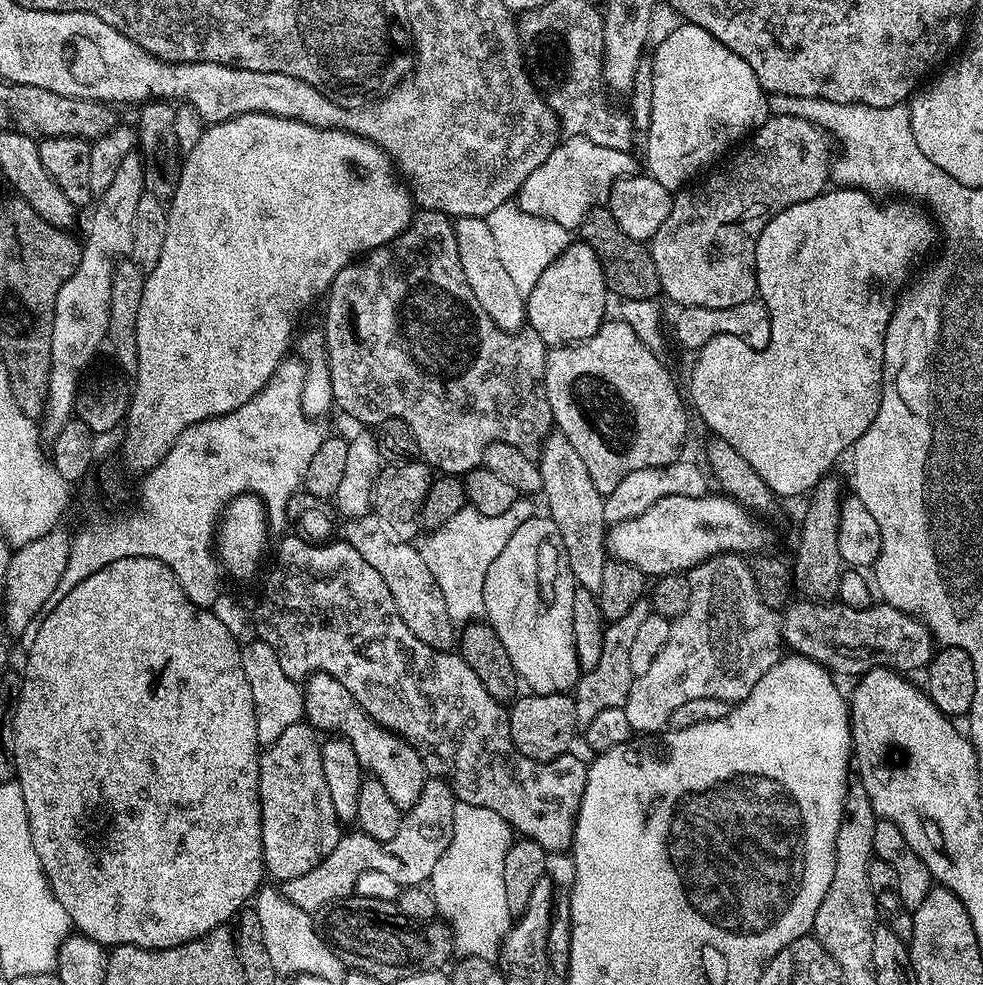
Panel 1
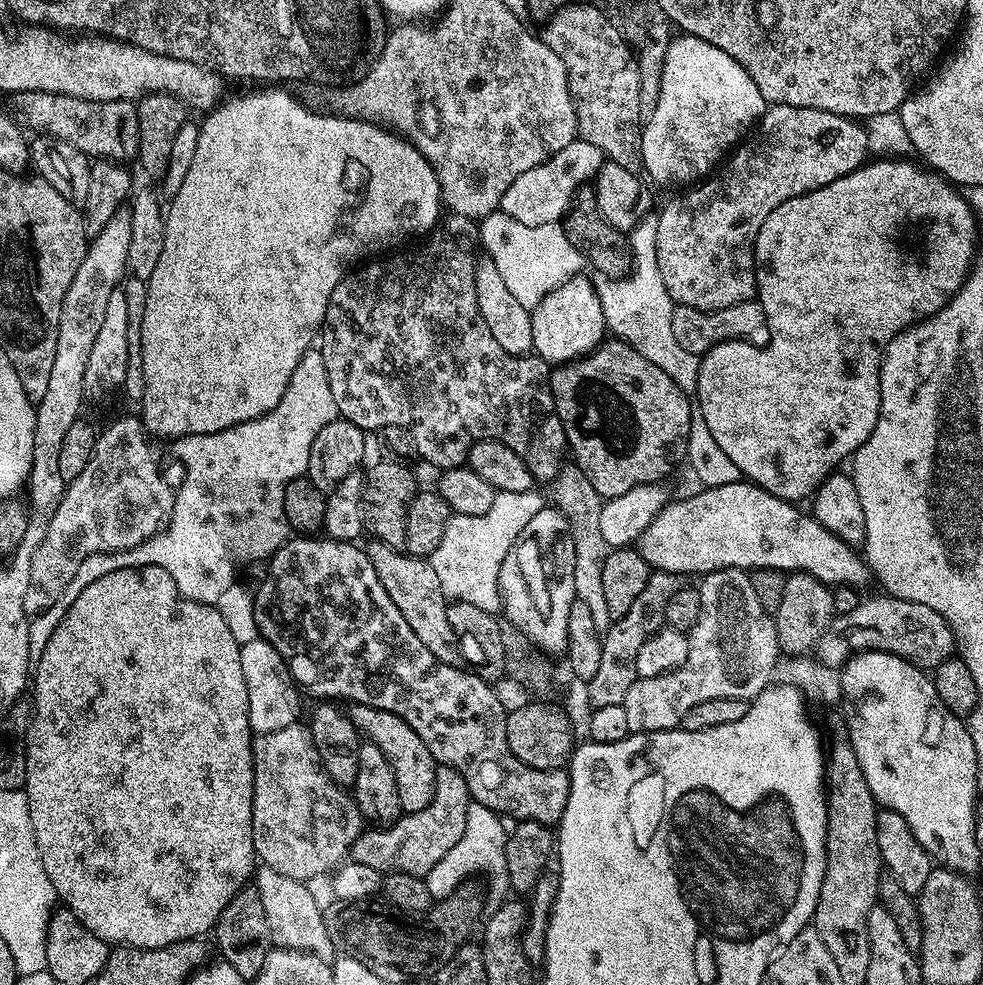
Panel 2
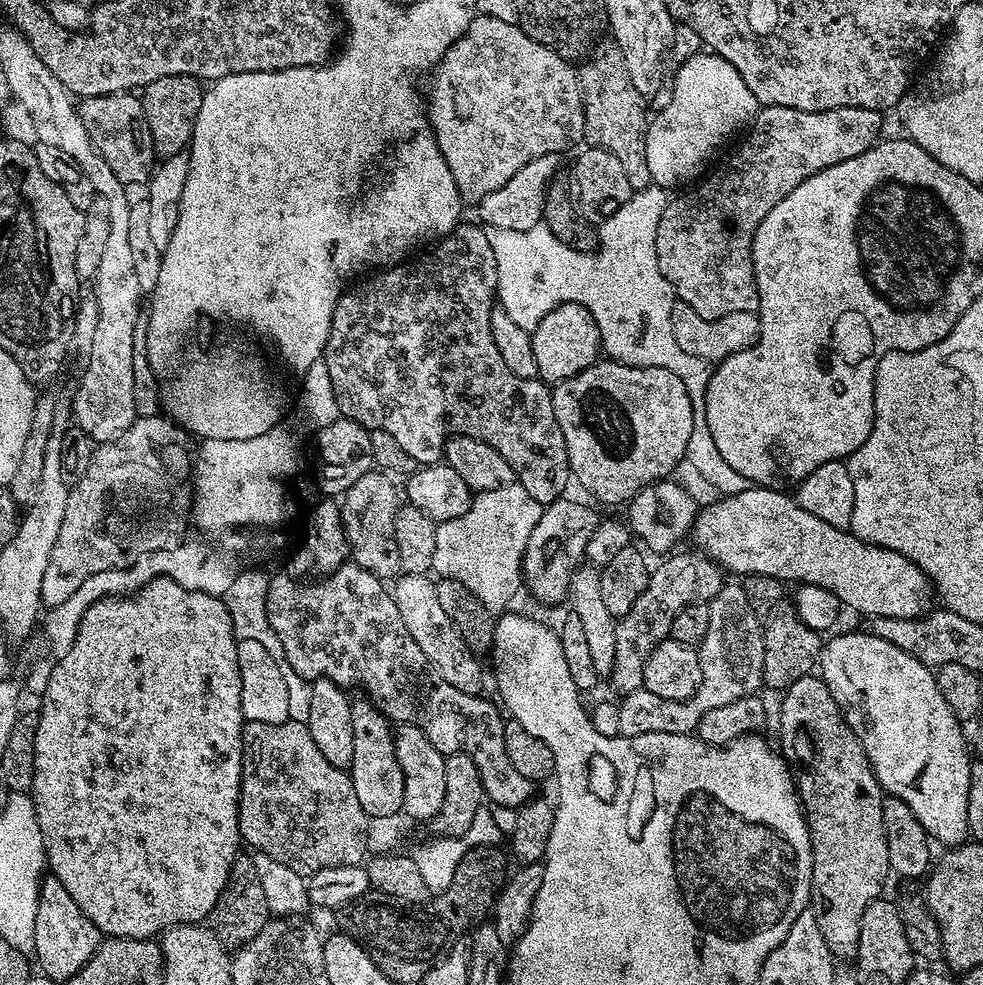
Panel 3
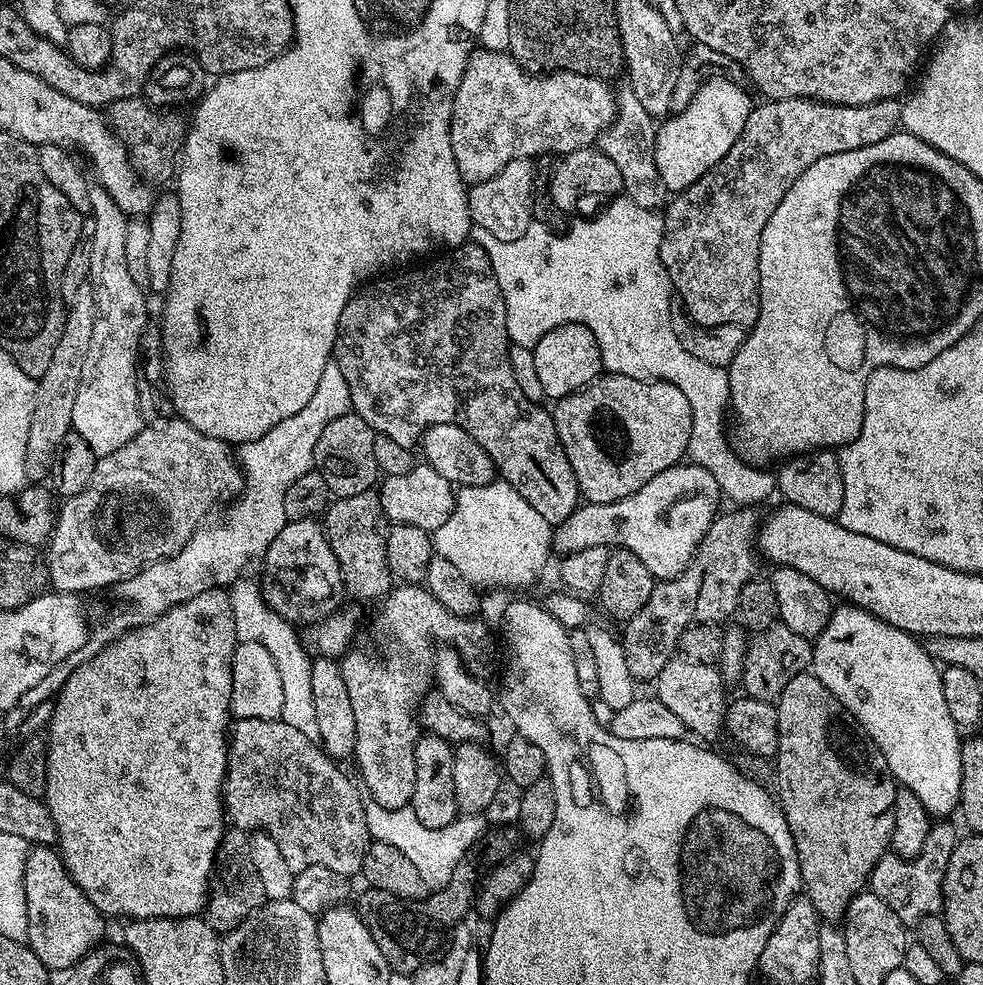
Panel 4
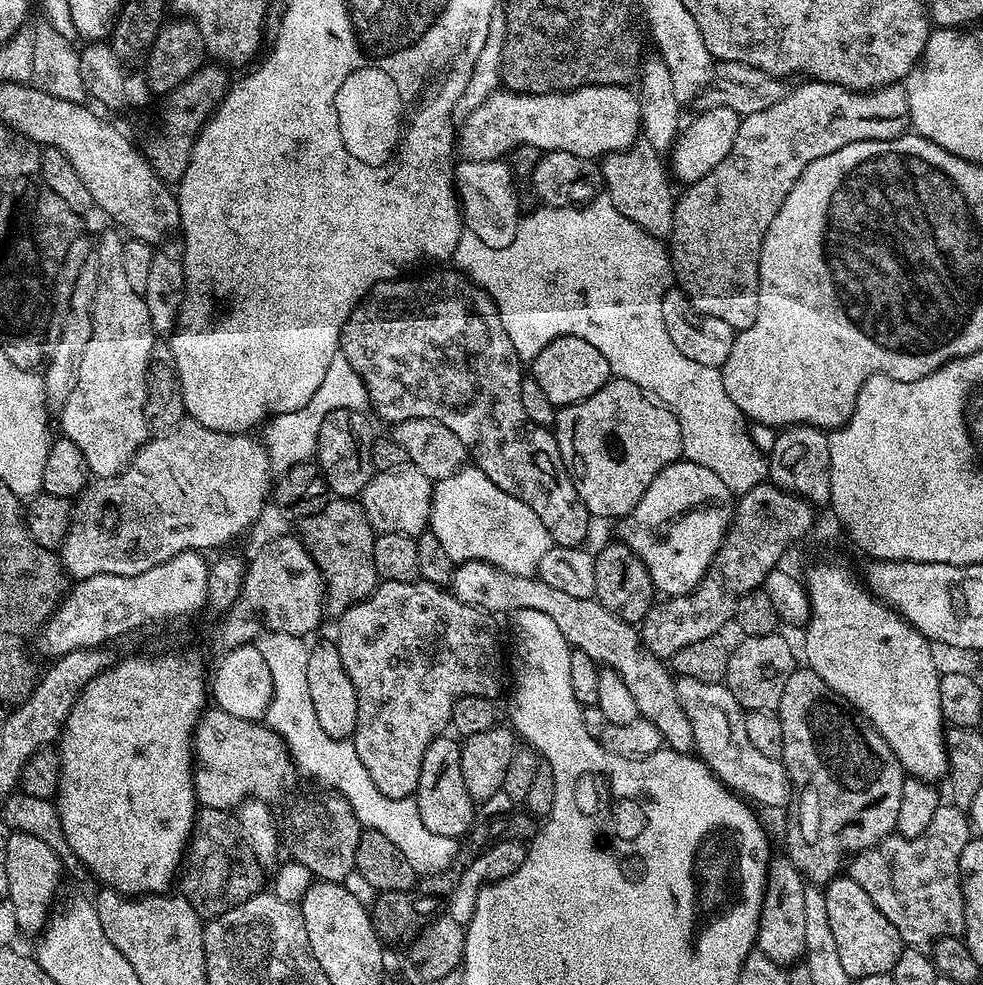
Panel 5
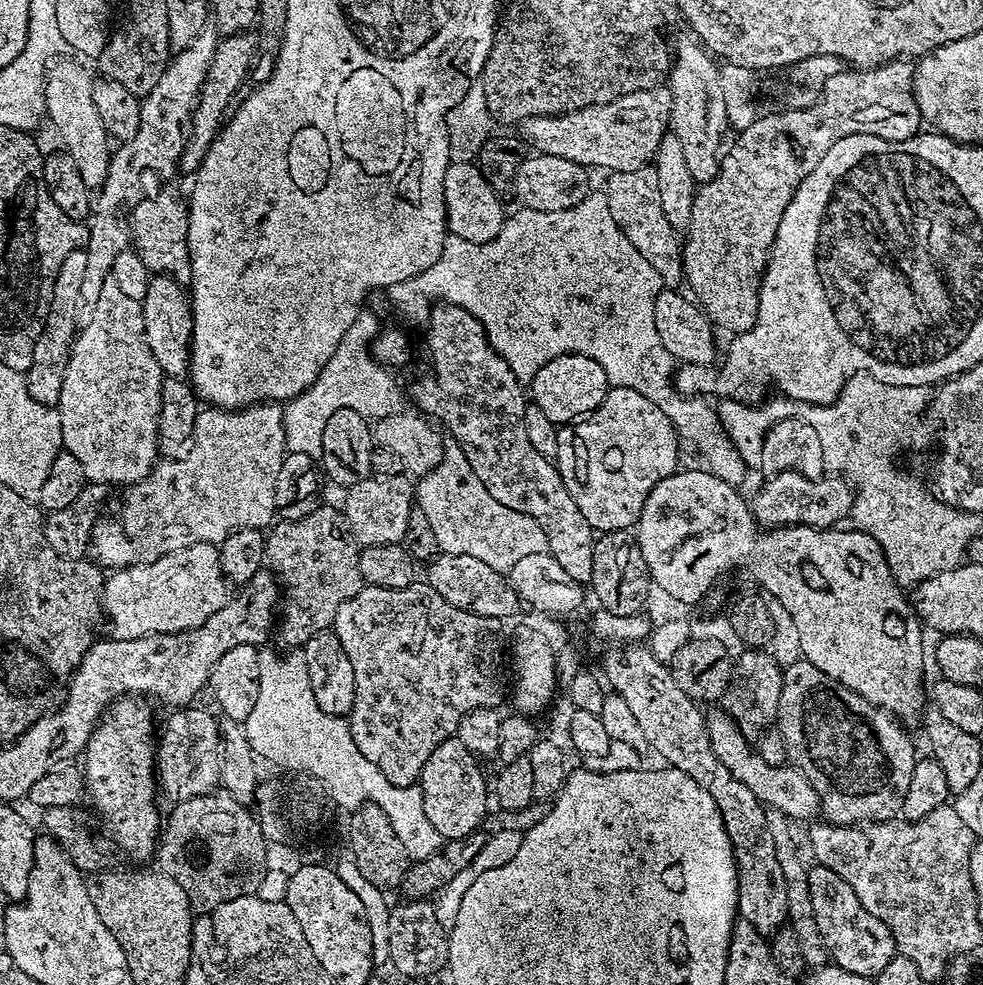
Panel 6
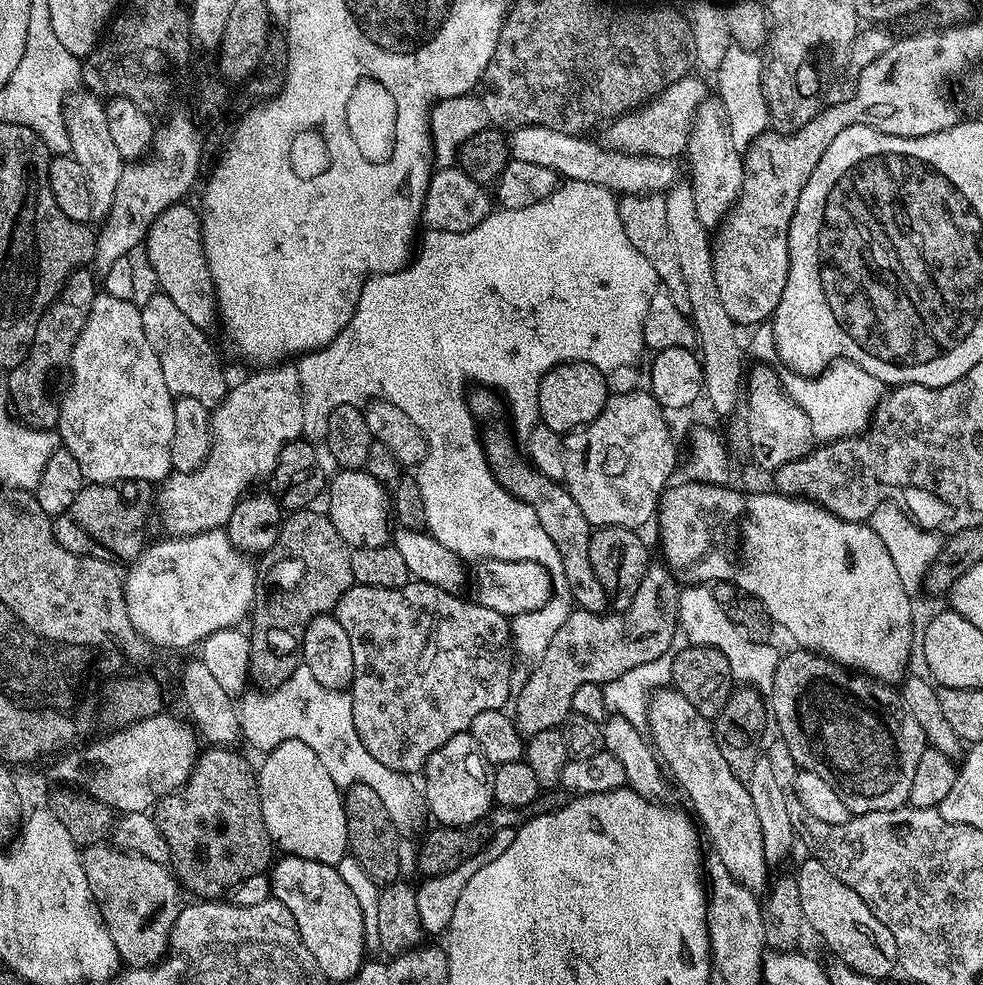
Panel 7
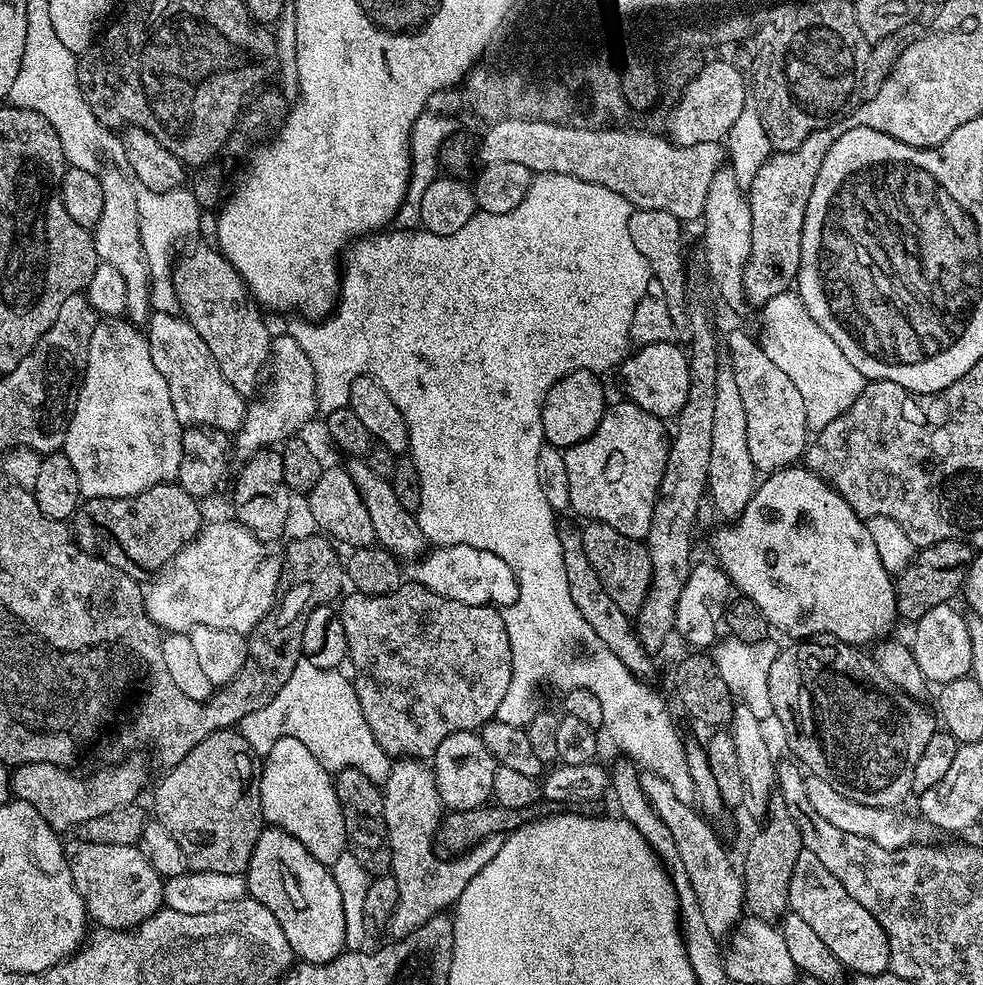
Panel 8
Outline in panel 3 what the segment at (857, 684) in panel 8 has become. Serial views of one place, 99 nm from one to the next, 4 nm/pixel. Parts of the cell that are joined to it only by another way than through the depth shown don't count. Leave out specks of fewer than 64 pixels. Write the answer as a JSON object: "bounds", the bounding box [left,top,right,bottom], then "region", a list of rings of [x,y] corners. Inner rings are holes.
{"bounds":[779,674,890,962],"region":[[[809,674],[798,678],[798,682],[794,682],[790,687],[783,689],[782,696],[784,696],[784,701],[780,704],[781,749],[779,748],[779,751],[793,765],[801,764],[801,776],[799,772],[798,779],[796,780],[796,791],[800,793],[800,804],[804,808],[804,817],[808,823],[810,842],[812,843],[812,898],[810,907],[814,910],[814,918],[818,918],[818,927],[822,929],[822,938],[826,938],[826,946],[830,946],[830,954],[833,958],[840,962],[843,962],[843,960],[852,962],[855,961],[858,954],[858,934],[862,934],[862,914],[866,914],[866,906],[870,906],[870,902],[879,900],[885,895],[884,883],[887,882],[888,876],[890,877],[888,866],[890,854],[886,854],[886,830],[882,822],[882,802],[886,793],[881,788],[878,778],[872,773],[870,758],[866,758],[866,750],[862,746],[862,742],[858,742],[858,734],[854,734],[854,730],[850,730],[850,726],[846,722],[838,702],[834,702],[830,690],[819,675]]]}

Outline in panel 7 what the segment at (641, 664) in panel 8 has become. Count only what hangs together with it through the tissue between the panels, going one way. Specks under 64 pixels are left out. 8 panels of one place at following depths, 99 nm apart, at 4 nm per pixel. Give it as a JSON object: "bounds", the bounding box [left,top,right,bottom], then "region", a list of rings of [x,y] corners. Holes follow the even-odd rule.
{"bounds":[482,428,609,613],"region":[[[500,428],[485,431],[482,436],[484,457],[492,467],[492,474],[497,483],[512,493],[518,500],[531,505],[542,522],[542,530],[550,534],[554,546],[560,555],[559,571],[564,571],[564,580],[568,583],[568,592],[576,599],[576,608],[584,608],[587,612],[603,613],[609,607],[606,590],[602,590],[602,582],[598,582],[598,574],[590,566],[590,538],[594,531],[586,514],[578,510],[578,502],[568,493],[563,483],[546,478],[536,471],[523,455],[516,453],[516,444]]]}

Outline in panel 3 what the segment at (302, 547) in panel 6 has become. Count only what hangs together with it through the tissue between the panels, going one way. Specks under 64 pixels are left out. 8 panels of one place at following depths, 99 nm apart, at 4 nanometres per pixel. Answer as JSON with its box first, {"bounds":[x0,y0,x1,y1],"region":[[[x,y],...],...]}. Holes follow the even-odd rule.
{"bounds":[343,470,402,582],"region":[[[373,470],[362,474],[350,490],[343,493],[344,533],[348,538],[351,563],[362,566],[370,574],[388,582],[401,575],[398,542],[394,534],[394,518],[402,503],[397,481],[387,472]]]}

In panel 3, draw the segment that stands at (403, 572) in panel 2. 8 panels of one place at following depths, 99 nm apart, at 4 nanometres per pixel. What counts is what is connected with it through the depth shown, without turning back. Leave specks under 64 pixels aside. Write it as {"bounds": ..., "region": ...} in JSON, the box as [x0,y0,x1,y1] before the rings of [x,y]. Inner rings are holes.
{"bounds":[391,574,485,696],"region":[[[401,574],[395,577],[395,584],[396,588],[393,587],[391,593],[398,606],[398,614],[402,614],[402,622],[406,625],[406,630],[410,630],[410,638],[418,642],[422,654],[426,654],[426,658],[436,667],[436,673],[457,690],[475,696],[481,695],[485,691],[484,672],[476,661],[479,660],[477,653],[469,650],[454,622],[450,622],[450,614],[442,610],[438,602],[436,580],[428,574],[423,576]]]}

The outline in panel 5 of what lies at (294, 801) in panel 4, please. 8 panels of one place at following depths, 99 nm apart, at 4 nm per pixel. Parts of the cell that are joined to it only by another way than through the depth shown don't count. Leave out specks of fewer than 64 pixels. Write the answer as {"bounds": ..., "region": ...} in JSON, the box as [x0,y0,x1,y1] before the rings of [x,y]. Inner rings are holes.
{"bounds":[192,706,362,882],"region":[[[212,706],[201,716],[196,723],[194,737],[194,767],[192,769],[192,781],[196,787],[197,801],[205,809],[221,814],[228,814],[239,809],[245,800],[267,800],[269,804],[276,806],[288,792],[292,784],[292,772],[294,765],[292,757],[288,754],[288,745],[263,723],[254,720],[234,718],[234,714],[226,714],[221,708]],[[324,794],[328,796],[324,796],[321,800],[308,800],[304,805],[301,806],[297,812],[292,812],[288,816],[288,836],[286,832],[286,848],[288,848],[292,853],[290,853],[291,859],[296,860],[302,866],[306,866],[312,873],[314,873],[317,877],[323,878],[325,880],[330,880],[333,882],[342,882],[345,880],[351,872],[356,871],[356,855],[358,854],[358,838],[360,837],[360,833],[362,831],[360,823],[358,822],[358,818],[354,818],[354,810],[350,810],[350,806],[345,802],[343,796],[339,794]]]}

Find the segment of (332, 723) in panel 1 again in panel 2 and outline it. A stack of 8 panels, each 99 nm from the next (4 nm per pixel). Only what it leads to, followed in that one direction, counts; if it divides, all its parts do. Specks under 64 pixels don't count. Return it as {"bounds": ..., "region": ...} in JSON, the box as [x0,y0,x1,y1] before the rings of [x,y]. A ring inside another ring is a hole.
{"bounds":[347,704,438,813],"region":[[[352,704],[347,709],[347,713],[361,737],[374,746],[378,746],[378,750],[382,750],[382,754],[386,756],[386,762],[390,762],[394,770],[394,778],[398,782],[401,813],[426,810],[426,806],[430,806],[436,789],[438,767],[430,750],[426,750],[426,742],[422,742],[422,738],[414,734],[412,727],[402,722],[402,718],[398,718],[398,714],[390,714],[386,710],[378,710],[365,704]]]}

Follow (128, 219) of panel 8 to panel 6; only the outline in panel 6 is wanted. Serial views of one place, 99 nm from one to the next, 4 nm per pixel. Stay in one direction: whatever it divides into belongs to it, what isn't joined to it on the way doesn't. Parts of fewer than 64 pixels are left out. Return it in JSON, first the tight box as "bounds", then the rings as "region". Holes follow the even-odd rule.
{"bounds":[44,59,110,190],"region":[[[57,59],[47,69],[44,78],[44,110],[47,119],[52,119],[52,124],[64,143],[61,145],[74,158],[74,163],[82,174],[82,182],[86,182],[90,190],[99,190],[108,173],[110,137],[102,126],[102,118],[98,118],[98,110],[94,110],[93,73],[88,73],[79,64],[79,59],[68,59]]]}

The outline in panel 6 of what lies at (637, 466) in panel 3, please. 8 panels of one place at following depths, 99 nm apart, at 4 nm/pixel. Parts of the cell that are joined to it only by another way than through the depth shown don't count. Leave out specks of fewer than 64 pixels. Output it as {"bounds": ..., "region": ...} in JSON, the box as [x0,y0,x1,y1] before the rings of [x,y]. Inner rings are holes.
{"bounds":[554,387,681,533],"region":[[[609,387],[606,398],[587,416],[571,424],[559,425],[558,454],[554,461],[560,471],[566,490],[570,490],[570,498],[578,502],[578,510],[582,510],[582,518],[597,533],[622,532],[631,529],[642,514],[642,506],[646,506],[646,498],[650,498],[650,490],[662,482],[662,478],[677,471],[680,460],[681,441],[676,434],[676,427],[670,418],[650,398],[638,394],[633,388]]]}

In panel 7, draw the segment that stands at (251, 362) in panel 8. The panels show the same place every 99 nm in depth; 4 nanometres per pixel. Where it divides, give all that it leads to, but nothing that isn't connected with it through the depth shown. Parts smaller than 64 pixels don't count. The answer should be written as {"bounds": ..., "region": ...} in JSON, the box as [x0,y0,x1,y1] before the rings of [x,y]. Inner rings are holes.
{"bounds":[147,202,218,330],"region":[[[177,202],[171,207],[165,208],[148,227],[147,248],[148,264],[152,267],[157,282],[160,283],[157,284],[159,291],[164,292],[170,298],[170,302],[174,302],[174,306],[178,306],[178,310],[182,310],[182,314],[186,314],[186,318],[190,318],[190,322],[194,322],[194,326],[205,330],[211,329],[211,324],[217,323],[218,309],[216,307],[216,287],[212,281],[208,259],[204,253],[204,226],[201,213],[197,209],[195,212],[188,202]]]}

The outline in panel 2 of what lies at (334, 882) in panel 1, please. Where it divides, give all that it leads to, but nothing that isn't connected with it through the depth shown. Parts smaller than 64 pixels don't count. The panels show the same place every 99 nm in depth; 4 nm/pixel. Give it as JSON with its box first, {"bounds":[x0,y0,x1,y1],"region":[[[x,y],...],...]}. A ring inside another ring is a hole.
{"bounds":[350,765,473,877],"region":[[[439,765],[436,769],[436,789],[430,806],[426,806],[426,810],[421,812],[401,815],[399,820],[394,820],[387,826],[372,826],[361,832],[359,838],[352,843],[350,859],[354,862],[362,862],[362,866],[374,866],[374,870],[378,870],[381,874],[405,872],[427,877],[428,872],[434,870],[434,866],[438,866],[438,862],[442,862],[446,854],[450,854],[450,849],[458,843],[458,838],[462,838],[462,830],[466,830],[468,806],[471,803],[473,799],[468,792],[466,778],[462,778],[462,774],[450,766]]]}

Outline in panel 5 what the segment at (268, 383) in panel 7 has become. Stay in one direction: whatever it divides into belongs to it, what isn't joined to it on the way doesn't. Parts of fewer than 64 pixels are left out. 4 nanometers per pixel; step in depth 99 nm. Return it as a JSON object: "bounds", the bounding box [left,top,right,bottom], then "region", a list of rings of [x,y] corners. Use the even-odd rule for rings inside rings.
{"bounds":[58,418,274,580],"region":[[[191,418],[184,419],[181,424],[167,434],[153,435],[136,451],[136,456],[132,459],[132,463],[123,472],[119,472],[116,476],[93,479],[88,487],[79,496],[75,497],[72,509],[72,521],[68,527],[64,543],[58,549],[60,563],[64,565],[65,573],[76,580],[85,580],[94,574],[133,576],[134,574],[142,574],[146,570],[153,568],[156,564],[166,562],[183,552],[205,550],[204,548],[220,548],[223,544],[230,543],[235,536],[242,535],[263,514],[264,503],[267,500],[269,503],[270,493],[274,488],[274,469],[268,457],[268,451],[264,449],[263,443],[257,437],[255,440],[254,437],[255,435],[243,432],[210,430]]]}

